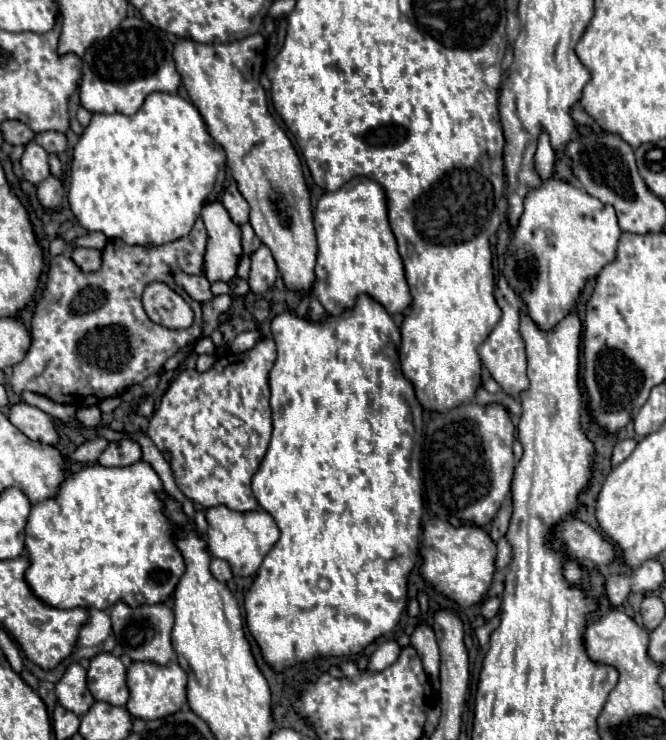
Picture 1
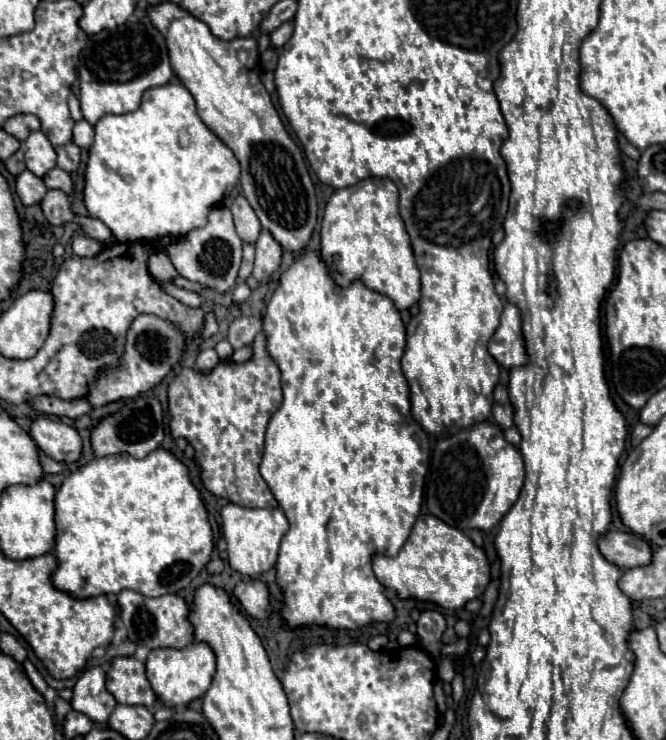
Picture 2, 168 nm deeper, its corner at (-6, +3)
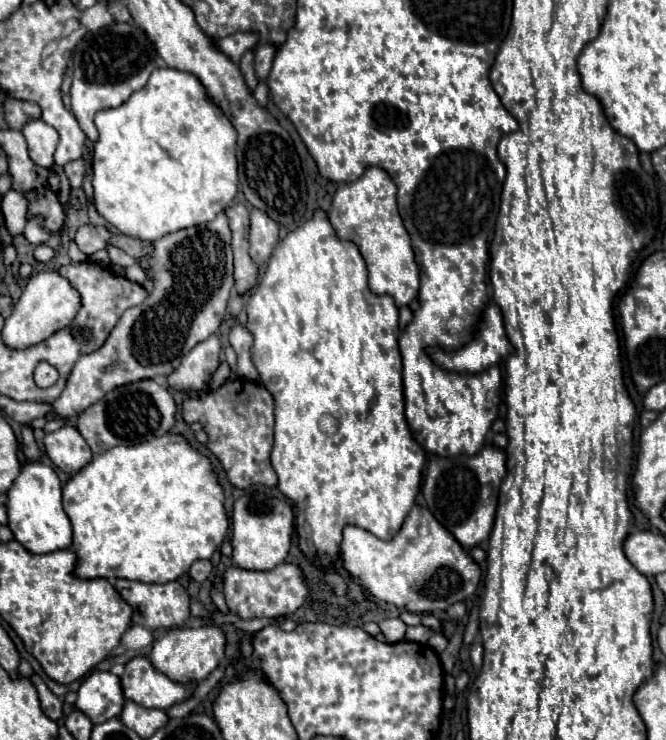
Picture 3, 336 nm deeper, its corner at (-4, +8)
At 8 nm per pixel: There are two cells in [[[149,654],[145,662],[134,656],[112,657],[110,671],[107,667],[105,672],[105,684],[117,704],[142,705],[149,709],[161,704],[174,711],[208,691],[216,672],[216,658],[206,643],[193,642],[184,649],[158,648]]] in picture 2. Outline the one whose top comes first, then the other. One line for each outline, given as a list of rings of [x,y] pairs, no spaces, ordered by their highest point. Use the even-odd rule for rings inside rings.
[[[196,643],[184,649],[158,648],[150,651],[145,661],[146,677],[159,704],[173,711],[188,706],[191,701],[203,697],[208,691],[216,672],[216,658],[206,643]]]
[[[134,656],[112,657],[110,671],[105,672],[105,684],[117,704],[142,705],[152,709],[157,706],[157,694],[146,677],[145,662]]]

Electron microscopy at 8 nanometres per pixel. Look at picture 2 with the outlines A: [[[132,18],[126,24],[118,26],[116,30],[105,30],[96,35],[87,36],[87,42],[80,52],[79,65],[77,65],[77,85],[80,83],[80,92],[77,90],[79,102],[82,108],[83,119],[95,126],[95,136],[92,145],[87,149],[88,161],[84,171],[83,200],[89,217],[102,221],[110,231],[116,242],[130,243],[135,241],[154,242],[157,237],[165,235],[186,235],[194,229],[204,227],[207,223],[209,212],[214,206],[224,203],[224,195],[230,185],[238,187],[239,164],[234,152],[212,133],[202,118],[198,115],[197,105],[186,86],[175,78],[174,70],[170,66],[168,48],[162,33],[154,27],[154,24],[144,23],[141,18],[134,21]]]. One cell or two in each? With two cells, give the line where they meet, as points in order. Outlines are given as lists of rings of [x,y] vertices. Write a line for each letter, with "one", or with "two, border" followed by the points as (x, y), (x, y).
A: two, border (175, 79), (152, 86), (141, 97), (137, 108), (123, 113), (106, 113), (95, 125)

